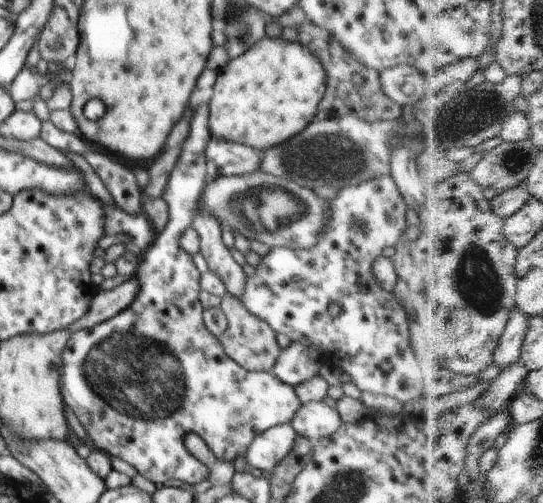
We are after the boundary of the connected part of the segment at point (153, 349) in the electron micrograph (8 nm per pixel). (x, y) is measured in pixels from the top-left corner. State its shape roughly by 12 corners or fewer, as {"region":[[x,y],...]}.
{"region":[[209,104],[162,192],[138,294],[73,333],[63,401],[94,448],[154,484],[290,423],[273,373],[204,326],[178,244],[208,180]]}

